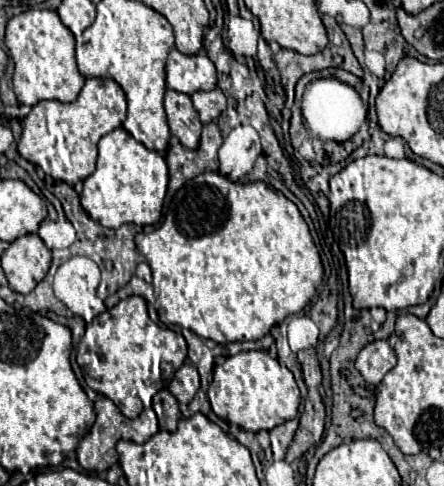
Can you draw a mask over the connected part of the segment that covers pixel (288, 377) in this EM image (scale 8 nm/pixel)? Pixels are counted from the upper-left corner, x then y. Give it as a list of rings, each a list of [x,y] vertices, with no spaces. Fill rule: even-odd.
[[[264,350],[238,352],[214,368],[208,398],[216,416],[250,432],[272,430],[298,414],[300,390],[292,372]]]

